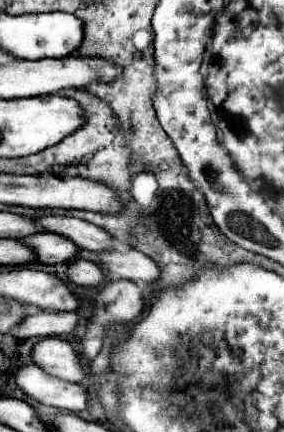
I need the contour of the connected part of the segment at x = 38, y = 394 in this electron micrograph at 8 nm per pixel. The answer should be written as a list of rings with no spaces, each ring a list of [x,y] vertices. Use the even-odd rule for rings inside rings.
[[[36,364],[20,368],[20,372],[16,376],[16,384],[30,398],[34,398],[42,404],[54,406],[54,408],[80,412],[90,406],[90,394],[84,386],[54,378],[52,374],[44,372]]]

